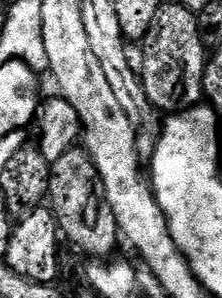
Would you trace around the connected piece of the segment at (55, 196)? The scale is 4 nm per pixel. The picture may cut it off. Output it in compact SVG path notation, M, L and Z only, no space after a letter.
M74 147L67 151L58 161L52 162L49 170L49 196L48 204L57 216L57 228L73 245L78 245L89 259L109 259L114 256L117 249L117 241L122 240L119 223L115 223L115 211L111 211L111 203L107 203L107 187L103 187L103 179L95 167L95 163L89 158L84 148Z

